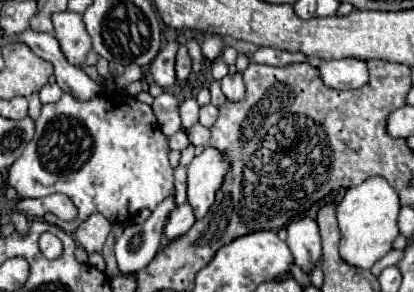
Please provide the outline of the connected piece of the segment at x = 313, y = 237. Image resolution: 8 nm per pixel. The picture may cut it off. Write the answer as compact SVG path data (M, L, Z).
M309 217L291 221L287 225L287 245L301 271L311 275L315 263L321 261L321 237L315 221Z

